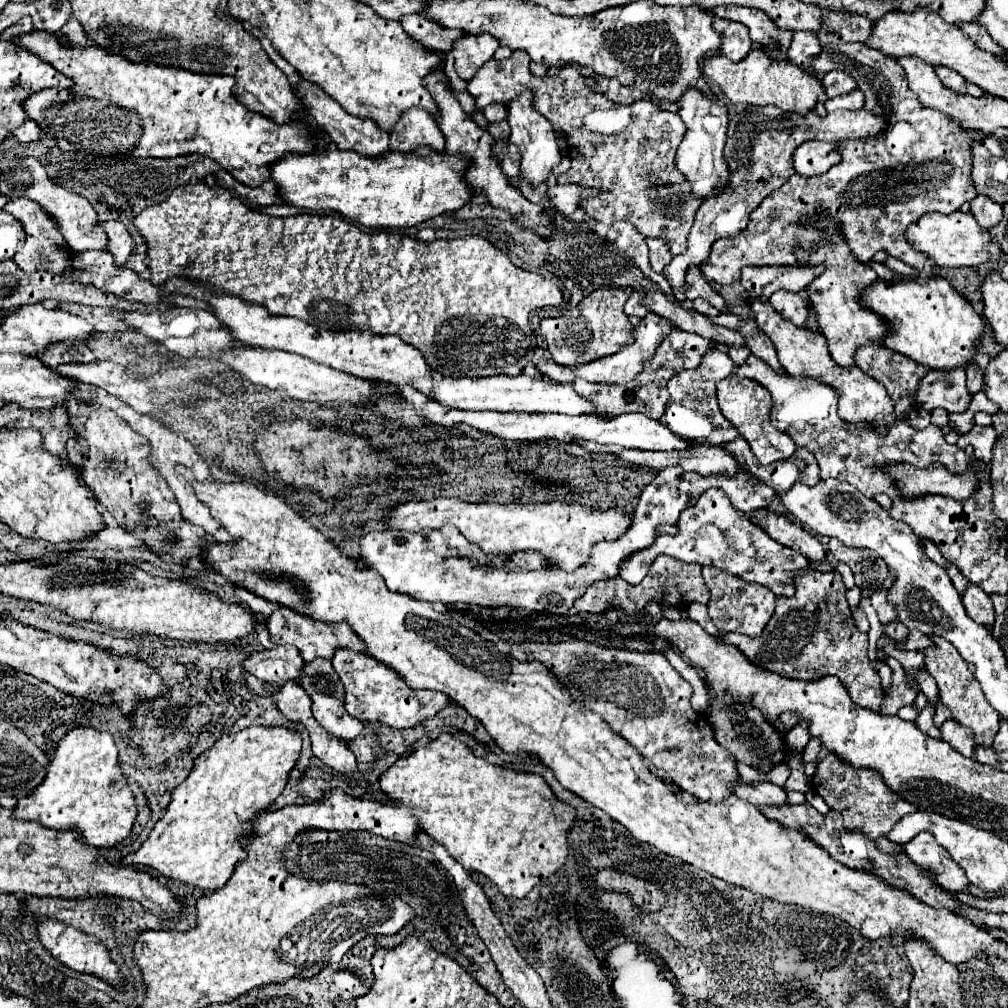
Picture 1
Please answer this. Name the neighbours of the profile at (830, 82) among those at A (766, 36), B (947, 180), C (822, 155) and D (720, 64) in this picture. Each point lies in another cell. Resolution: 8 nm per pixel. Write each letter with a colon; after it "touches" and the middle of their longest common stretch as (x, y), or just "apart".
A: apart
B: touches (845, 72)
C: apart
D: touches (822, 84)

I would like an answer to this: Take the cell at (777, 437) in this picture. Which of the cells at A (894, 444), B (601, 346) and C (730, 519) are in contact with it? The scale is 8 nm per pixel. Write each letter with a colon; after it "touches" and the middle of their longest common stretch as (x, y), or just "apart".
A: touches (771, 407)
B: apart
C: apart

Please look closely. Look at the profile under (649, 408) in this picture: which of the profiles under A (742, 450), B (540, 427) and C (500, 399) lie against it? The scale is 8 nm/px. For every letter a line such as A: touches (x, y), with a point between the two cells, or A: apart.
A: apart
B: touches (632, 412)
C: touches (583, 397)

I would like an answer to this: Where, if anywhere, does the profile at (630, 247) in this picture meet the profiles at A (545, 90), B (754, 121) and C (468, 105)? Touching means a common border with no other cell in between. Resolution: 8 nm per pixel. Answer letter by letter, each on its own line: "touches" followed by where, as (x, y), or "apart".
A: touches (630, 225)
B: touches (669, 285)
C: apart

